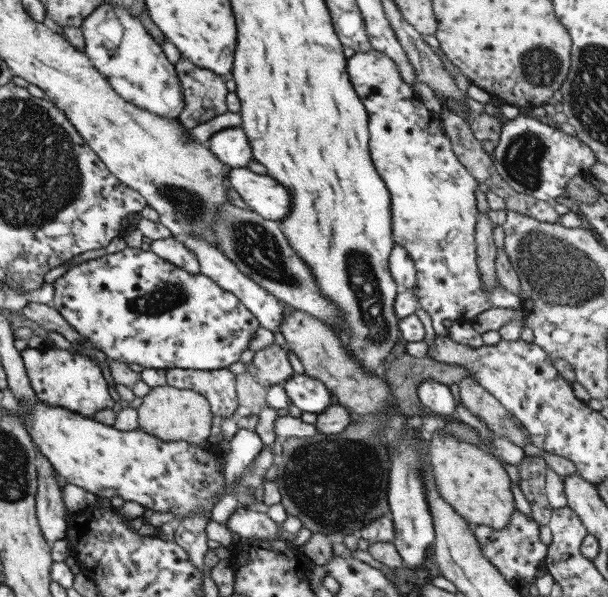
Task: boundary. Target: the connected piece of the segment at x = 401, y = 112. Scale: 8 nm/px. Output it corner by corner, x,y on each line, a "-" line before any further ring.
370,50
351,55
346,62
346,73
367,114
369,133
368,149
376,173
390,194
391,236
393,245
404,247
404,251
415,267
415,293
417,305
431,319
434,333
448,336
442,326
444,319
471,319
479,313
498,308
518,308
521,301
516,294
498,285
497,292
486,293
476,265
475,234
476,197
474,189
479,184
457,160
451,150
450,140
439,124
438,116
422,105
420,98
399,74
397,65
384,53

